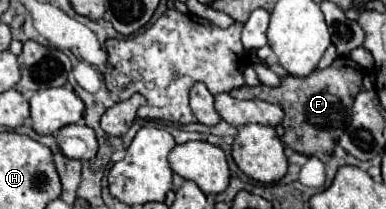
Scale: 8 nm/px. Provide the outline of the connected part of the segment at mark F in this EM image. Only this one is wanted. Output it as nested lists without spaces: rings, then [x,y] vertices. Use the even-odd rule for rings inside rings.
[[[337,57],[327,69],[313,71],[307,77],[287,77],[281,81],[279,87],[243,85],[239,89],[233,89],[229,95],[235,99],[263,99],[283,107],[283,143],[297,153],[315,155],[327,163],[333,155],[339,137],[351,121],[351,107],[355,95],[361,91],[361,79],[363,69],[357,63],[353,63],[349,57]]]

